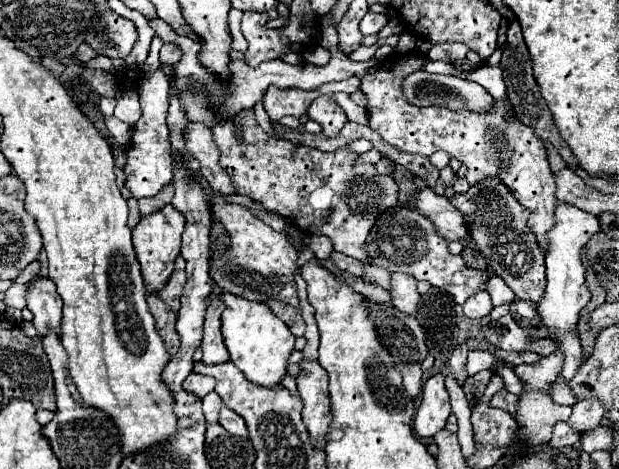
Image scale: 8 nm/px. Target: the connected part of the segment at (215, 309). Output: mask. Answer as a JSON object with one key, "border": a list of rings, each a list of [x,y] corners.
{"border":[[[213,287],[213,293],[209,297],[209,307],[205,313],[205,331],[203,331],[203,341],[201,341],[201,351],[203,351],[201,361],[205,365],[217,365],[217,363],[229,361],[229,353],[221,337],[221,311],[223,311],[223,303],[219,299],[221,291],[223,289]]]}

